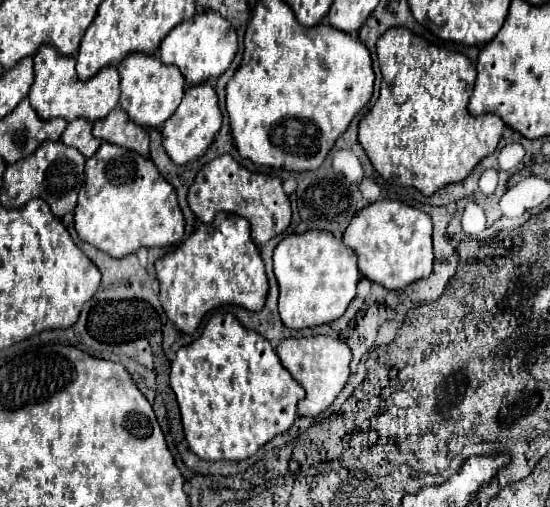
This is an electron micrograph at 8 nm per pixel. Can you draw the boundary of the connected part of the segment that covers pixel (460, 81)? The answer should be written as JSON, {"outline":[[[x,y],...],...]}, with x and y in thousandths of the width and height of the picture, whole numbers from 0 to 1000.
{"outline":[[[713,55],[687,79],[687,122],[695,138],[695,174],[687,201],[651,245],[651,280],[658,280],[680,335],[713,363],[749,367],[771,387],[785,387],[793,375],[840,359],[858,331],[884,308],[891,308],[916,256],[916,241],[905,229],[858,229],[847,217],[862,158],[862,126],[836,103],[796,95],[771,75],[756,71],[742,55]]]}

